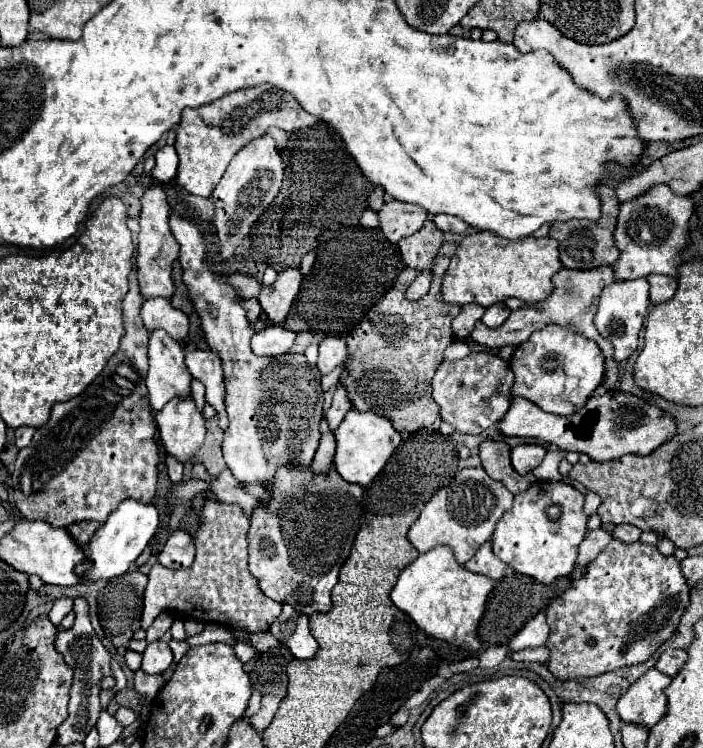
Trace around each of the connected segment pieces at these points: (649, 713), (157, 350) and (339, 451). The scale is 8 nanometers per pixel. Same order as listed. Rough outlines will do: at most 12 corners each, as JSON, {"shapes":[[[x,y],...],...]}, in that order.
{"shapes":[[[648,669],[618,699],[622,721],[654,727],[672,677]],[[150,331],[146,387],[154,411],[190,395],[176,339]],[[350,409],[334,465],[368,485],[400,445],[392,421]]]}

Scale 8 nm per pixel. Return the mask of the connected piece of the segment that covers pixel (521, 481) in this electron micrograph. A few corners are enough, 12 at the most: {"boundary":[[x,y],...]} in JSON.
{"boundary":[[484,441],[484,471],[514,495],[534,485],[534,475],[518,475],[504,441]]}

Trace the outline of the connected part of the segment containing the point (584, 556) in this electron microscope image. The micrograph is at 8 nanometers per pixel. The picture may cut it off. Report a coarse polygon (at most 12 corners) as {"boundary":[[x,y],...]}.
{"boundary":[[604,529],[588,531],[578,565],[588,565],[612,539]]}

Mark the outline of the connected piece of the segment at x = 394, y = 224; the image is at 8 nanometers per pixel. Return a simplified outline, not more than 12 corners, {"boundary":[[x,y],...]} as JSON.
{"boundary":[[390,201],[378,211],[390,243],[416,233],[428,219],[418,205]]}

